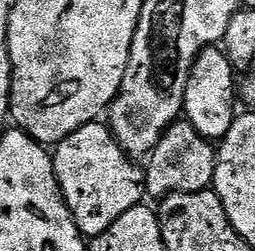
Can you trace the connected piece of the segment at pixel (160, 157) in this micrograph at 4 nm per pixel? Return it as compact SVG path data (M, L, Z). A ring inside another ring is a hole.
M184 119L174 121L172 127L164 133L153 152L147 158L145 174L145 191L151 198L164 199L172 193L198 193L209 189L213 184L217 166L217 149L191 127Z

